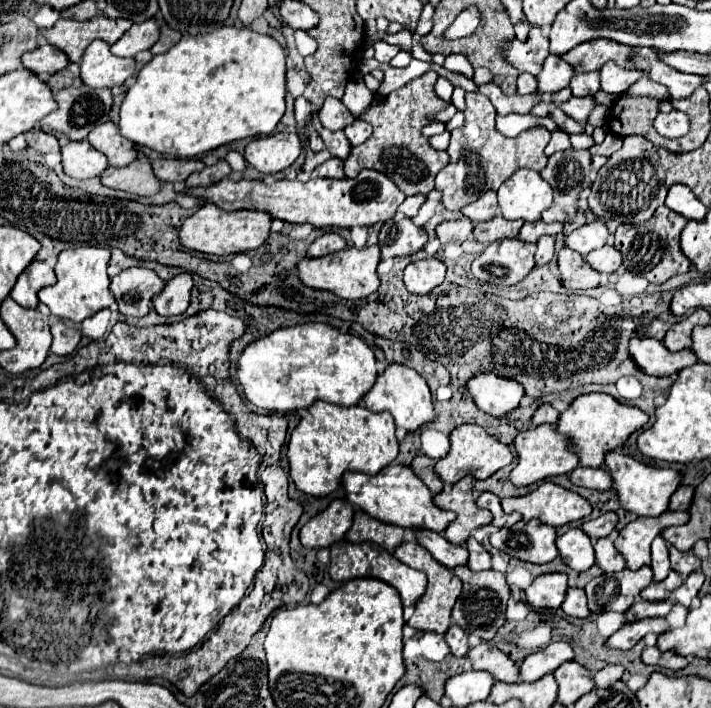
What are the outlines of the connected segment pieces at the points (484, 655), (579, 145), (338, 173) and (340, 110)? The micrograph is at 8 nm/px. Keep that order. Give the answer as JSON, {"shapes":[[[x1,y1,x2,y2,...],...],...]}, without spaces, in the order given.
{"shapes":[[[481,643,473,647,467,657,473,669,489,671,497,681,515,683,519,679,519,665,511,661,505,653,501,653,497,647,491,647,489,643]],[[587,133,571,135,571,143,573,143,573,149,589,149,595,144,592,136,587,135]],[[331,157,329,161,325,161,323,165,315,167,311,177,327,177,327,179,343,179,343,161,337,159,337,157]],[[327,97,321,111,317,113,319,121,325,129,329,131,337,131,337,129,345,129,347,125,351,125,355,121,355,117,349,113,349,109,335,97]]]}

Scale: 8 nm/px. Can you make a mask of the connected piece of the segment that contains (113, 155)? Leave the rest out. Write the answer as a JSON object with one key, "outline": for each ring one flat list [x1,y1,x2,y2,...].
{"outline":[[111,121,103,123,103,125,97,125,87,141,97,149,101,151,107,159,109,159,109,165,113,167,125,167,127,163,135,161,137,157,137,149,131,141,127,141,121,133,119,133,119,127]]}

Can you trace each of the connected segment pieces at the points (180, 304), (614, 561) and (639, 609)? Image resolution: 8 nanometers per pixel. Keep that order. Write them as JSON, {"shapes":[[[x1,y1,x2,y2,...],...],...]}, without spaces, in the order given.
{"shapes":[[[181,273,165,283,165,289,161,295,153,299,153,307,159,315,181,315,189,307,193,289,193,279,189,273]],[[603,537,595,543,595,557,597,557,597,563,603,571,607,573,615,573,615,571,621,571,625,569,625,559,623,555,615,549,613,545,613,537]],[[635,601,635,605,625,611,625,623,649,619,649,617,665,617,673,609,673,601,661,601,661,603,649,603,649,601]]]}

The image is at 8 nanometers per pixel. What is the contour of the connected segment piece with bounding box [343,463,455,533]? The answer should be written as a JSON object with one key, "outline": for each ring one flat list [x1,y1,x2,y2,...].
{"outline":[[391,463,389,467,381,469,375,477,367,477,363,473,345,473,343,487,349,503,361,507,367,515,381,523,397,525,411,531,431,529,435,533,443,533,443,529,447,529,447,525,455,519,455,513,443,511,433,505,431,491,423,485,423,481,419,481,419,477,415,477,411,467]]}

